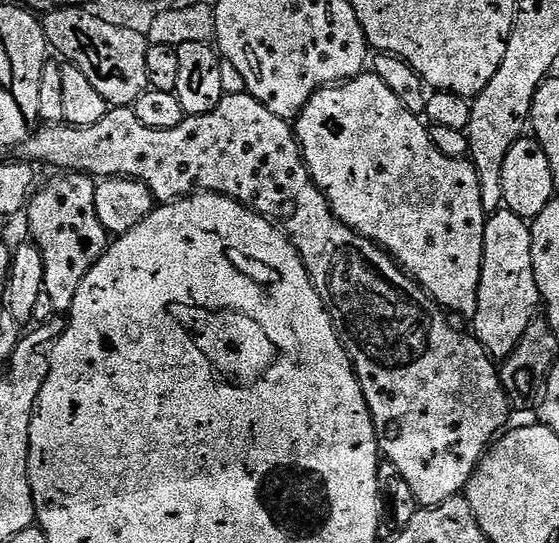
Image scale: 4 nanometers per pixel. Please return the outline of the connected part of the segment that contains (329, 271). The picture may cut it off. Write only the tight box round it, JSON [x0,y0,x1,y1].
[20,91,512,507]

